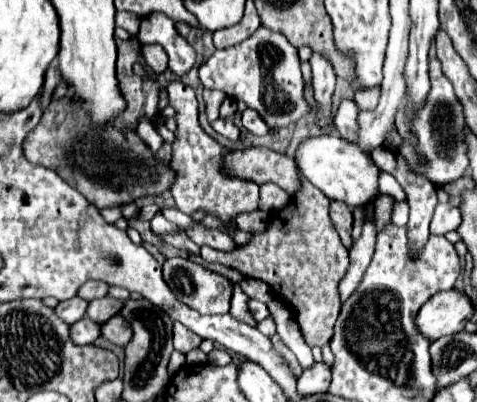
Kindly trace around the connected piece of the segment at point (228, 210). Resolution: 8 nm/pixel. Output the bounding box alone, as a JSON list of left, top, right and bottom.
[167,80,259,230]

